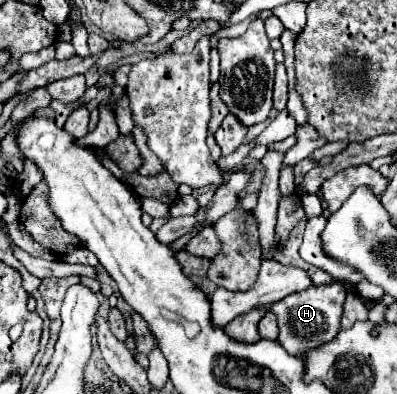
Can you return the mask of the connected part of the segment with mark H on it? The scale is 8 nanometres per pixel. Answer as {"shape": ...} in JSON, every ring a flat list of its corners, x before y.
{"shape":[[328,284,328,286,310,286,302,292,294,292,284,300,272,306,272,312,278,318,280,336,278,342,284,350,292,356,302,356,304,352,318,348,324,342,330,342,340,330,340,316,344,304,344,286,342,284]]}

